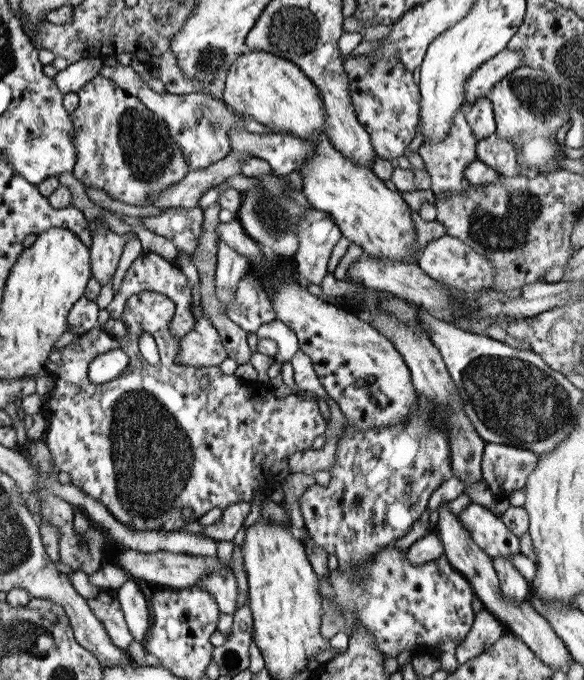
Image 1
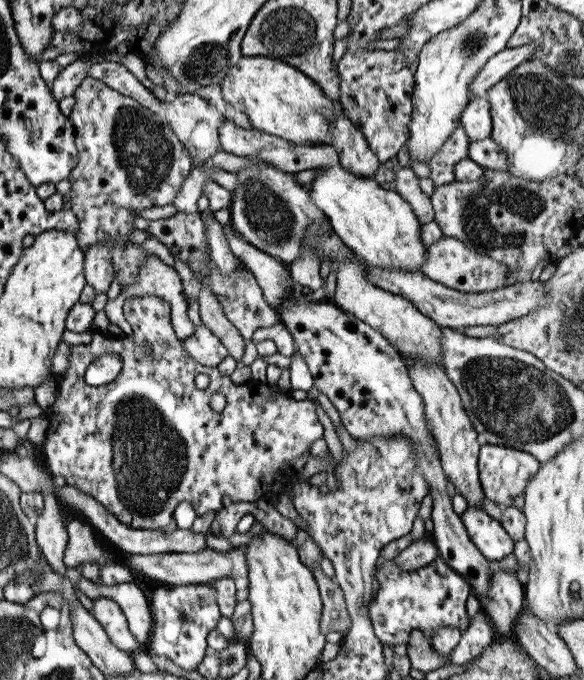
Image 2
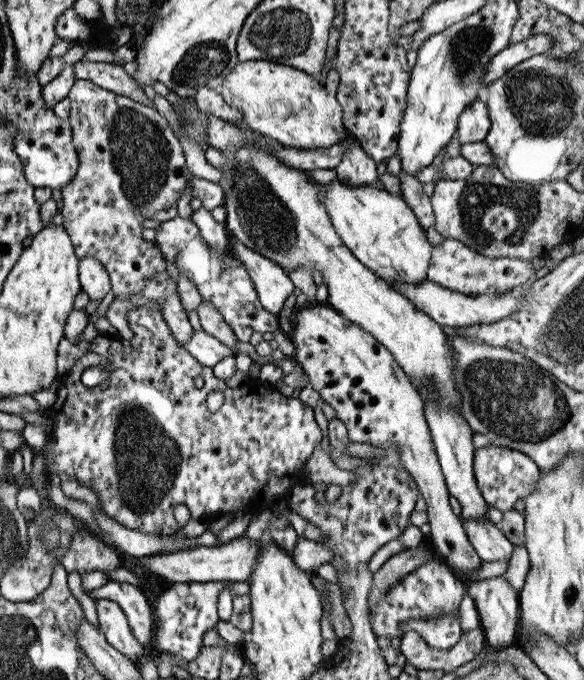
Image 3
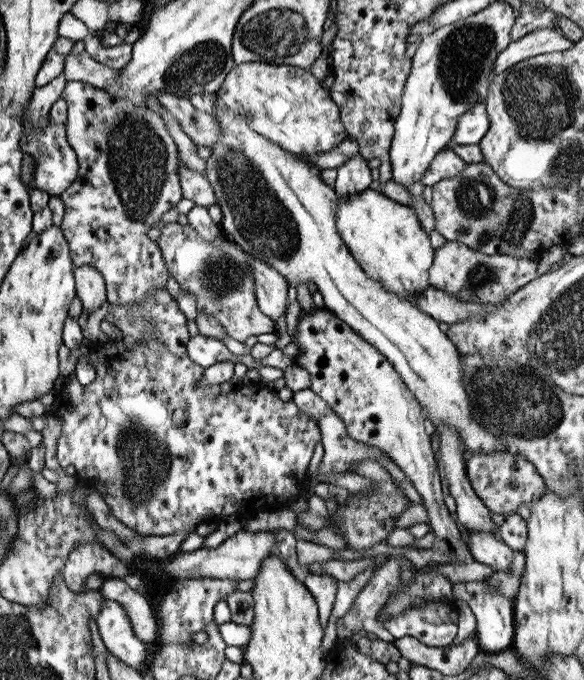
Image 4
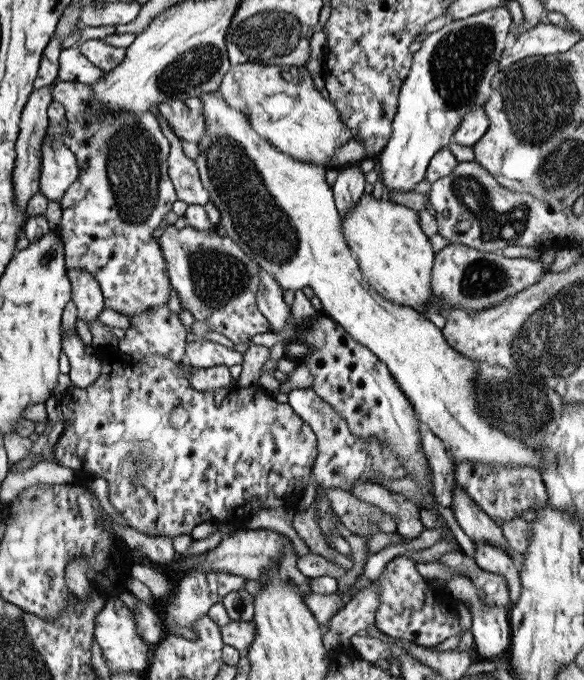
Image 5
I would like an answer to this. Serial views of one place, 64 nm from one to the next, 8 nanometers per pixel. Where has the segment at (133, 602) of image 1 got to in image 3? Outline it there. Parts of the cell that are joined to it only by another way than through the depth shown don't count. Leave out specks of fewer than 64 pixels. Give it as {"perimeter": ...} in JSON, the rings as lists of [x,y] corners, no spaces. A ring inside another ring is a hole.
{"perimeter":[[[108,580],[99,588],[87,589],[86,595],[93,601],[107,599],[116,602],[135,640],[148,648],[153,636],[154,616],[147,598],[139,588],[125,582]]]}

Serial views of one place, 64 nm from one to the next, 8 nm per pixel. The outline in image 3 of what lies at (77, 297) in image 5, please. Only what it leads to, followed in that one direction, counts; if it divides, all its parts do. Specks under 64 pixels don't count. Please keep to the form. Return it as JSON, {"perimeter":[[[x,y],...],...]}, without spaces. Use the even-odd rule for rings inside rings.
{"perimeter":[[[85,257],[79,261],[79,284],[81,290],[89,295],[89,302],[101,300],[109,292],[109,275],[99,259]]]}

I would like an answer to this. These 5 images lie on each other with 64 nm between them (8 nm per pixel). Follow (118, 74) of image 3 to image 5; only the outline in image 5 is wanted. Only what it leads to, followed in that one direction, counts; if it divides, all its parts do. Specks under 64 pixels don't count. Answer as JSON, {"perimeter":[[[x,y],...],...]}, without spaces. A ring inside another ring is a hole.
{"perimeter":[[[77,46],[62,47],[57,63],[59,64],[57,81],[77,82],[91,86],[106,76],[106,73],[101,68],[94,66],[79,52]]]}

